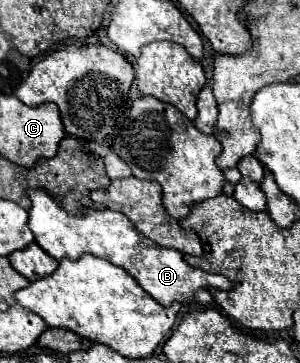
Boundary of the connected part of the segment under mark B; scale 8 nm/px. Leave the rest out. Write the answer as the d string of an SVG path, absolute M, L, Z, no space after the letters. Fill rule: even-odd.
M34 188L28 190L30 200L30 230L40 244L44 252L48 252L52 258L60 260L64 256L80 258L82 254L92 254L98 258L104 258L120 268L124 268L140 286L144 292L148 292L158 304L170 306L172 302L190 304L194 300L194 294L198 288L218 288L218 290L230 290L230 282L224 276L208 274L200 268L192 268L188 262L184 262L184 256L178 250L162 248L144 234L140 234L134 224L120 212L114 210L84 210L82 216L70 214L62 208L62 204L52 198L48 190Z

